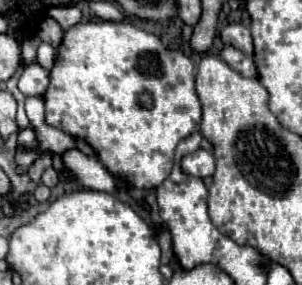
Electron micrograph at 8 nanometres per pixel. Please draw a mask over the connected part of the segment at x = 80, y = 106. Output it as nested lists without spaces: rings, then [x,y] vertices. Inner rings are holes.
[[[127,21],[78,22],[68,28],[58,48],[54,68],[50,70],[44,102],[46,122],[50,126],[88,142],[110,174],[126,178],[132,186],[144,190],[152,190],[166,180],[172,170],[176,146],[196,132],[202,120],[202,104],[194,88],[194,62],[190,56],[178,48],[168,48],[156,34]],[[142,92],[152,94],[148,108],[138,102]]]

